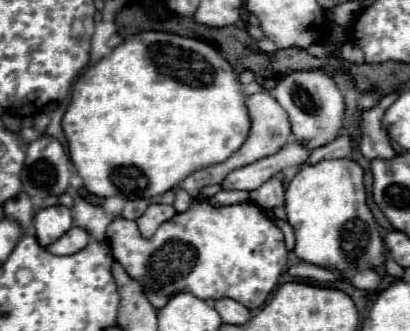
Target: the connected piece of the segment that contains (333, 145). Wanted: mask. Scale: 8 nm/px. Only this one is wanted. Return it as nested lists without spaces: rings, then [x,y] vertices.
[[[339,135],[329,145],[321,149],[313,149],[303,165],[313,165],[323,159],[343,159],[343,157],[351,157],[351,137],[349,135]]]

